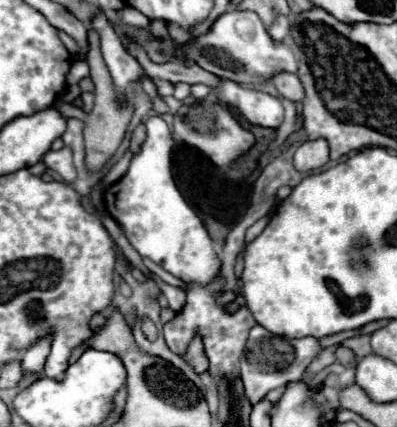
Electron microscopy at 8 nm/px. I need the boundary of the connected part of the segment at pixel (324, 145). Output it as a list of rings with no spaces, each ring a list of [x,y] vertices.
[[[306,141],[294,153],[294,167],[298,171],[312,171],[328,163],[328,141]]]

